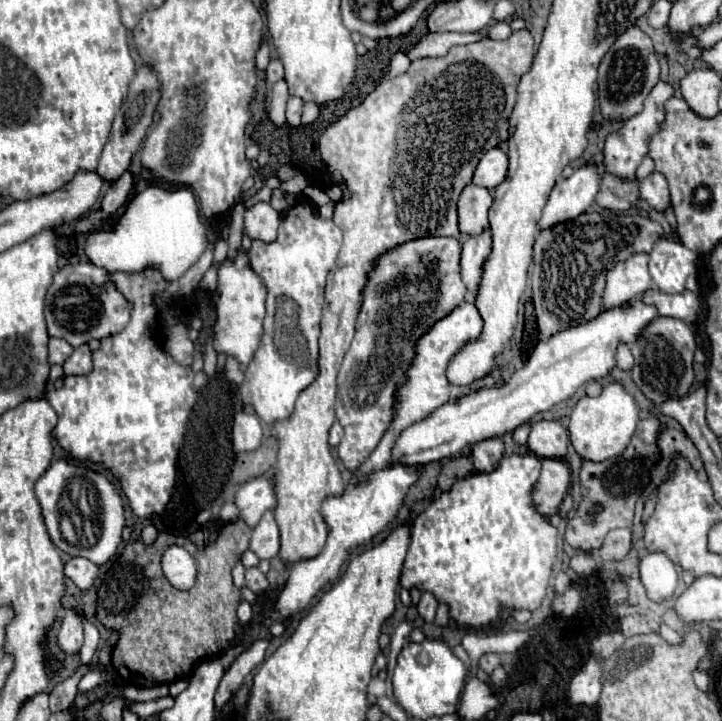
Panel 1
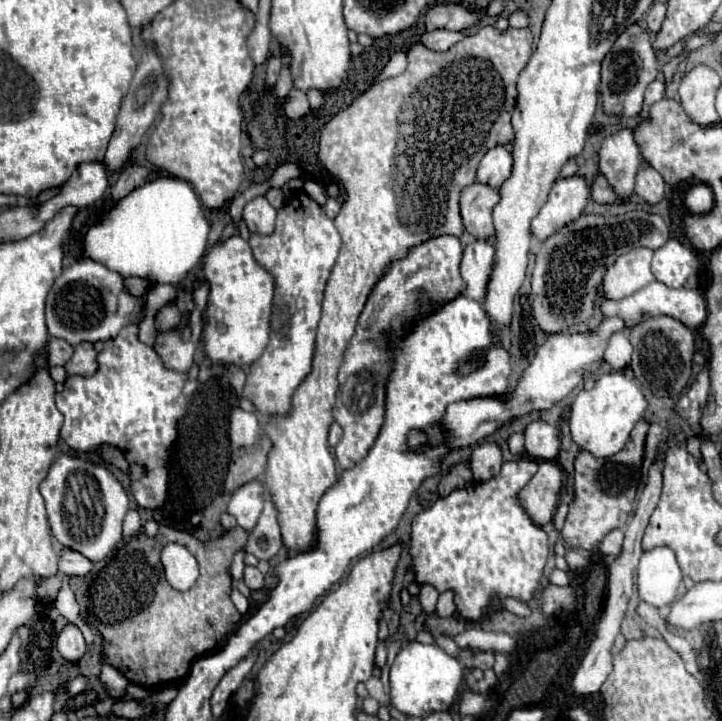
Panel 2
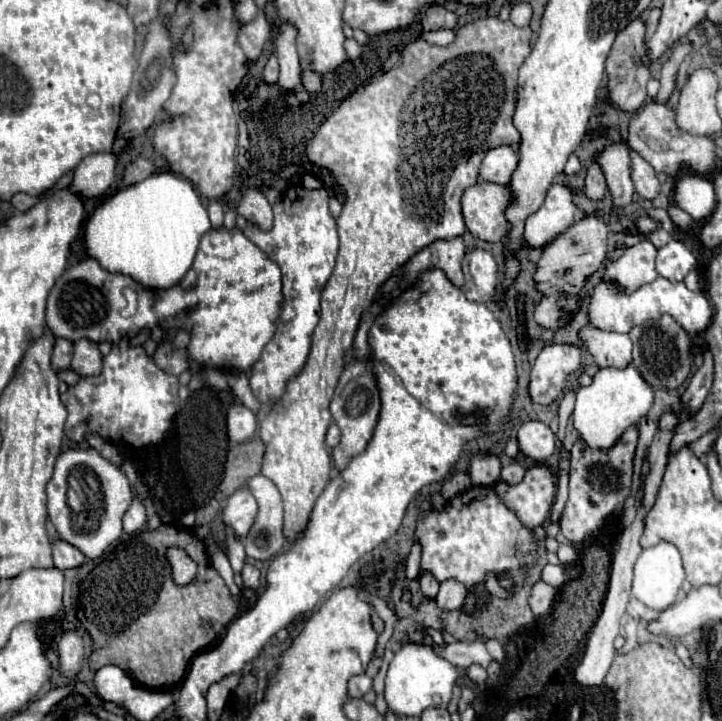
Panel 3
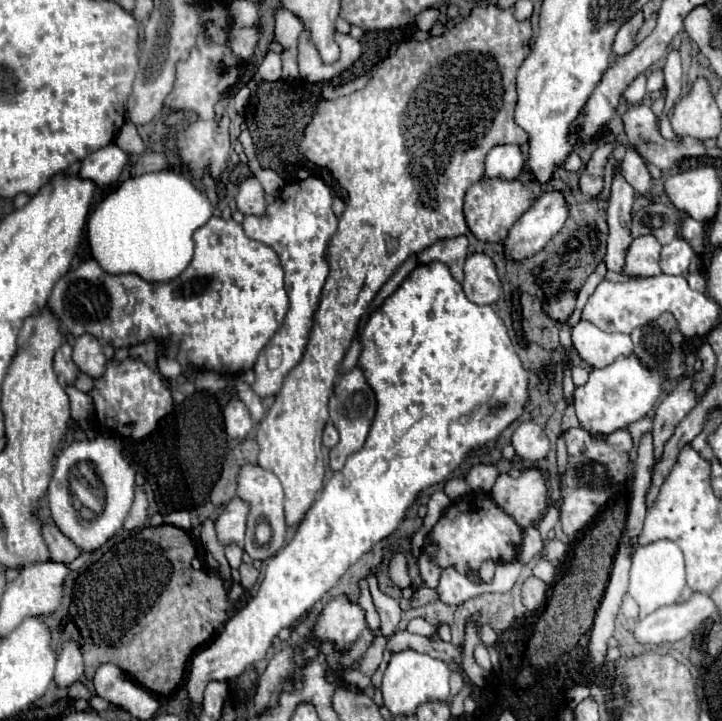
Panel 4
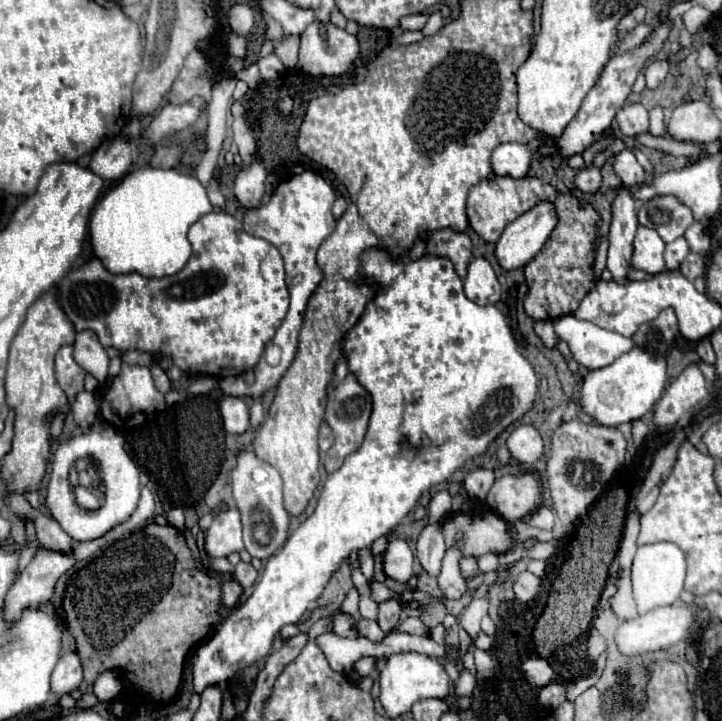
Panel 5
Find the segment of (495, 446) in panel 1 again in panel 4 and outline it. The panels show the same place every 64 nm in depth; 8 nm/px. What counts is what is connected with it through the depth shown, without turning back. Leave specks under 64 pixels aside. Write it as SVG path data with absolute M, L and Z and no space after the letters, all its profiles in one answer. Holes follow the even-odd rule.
M474 464L466 476L474 492L490 492L496 478L498 478L496 464Z

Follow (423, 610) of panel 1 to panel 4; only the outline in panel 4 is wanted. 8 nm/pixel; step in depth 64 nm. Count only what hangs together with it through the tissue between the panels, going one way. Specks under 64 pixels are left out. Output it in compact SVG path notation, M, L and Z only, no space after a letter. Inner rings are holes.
M422 552L422 556L420 556L418 568L420 568L420 576L422 576L424 586L426 586L426 588L436 590L438 580L440 580L440 570L438 570L438 566L436 566L436 564L432 564L432 562L428 560L428 556L426 556L424 552Z

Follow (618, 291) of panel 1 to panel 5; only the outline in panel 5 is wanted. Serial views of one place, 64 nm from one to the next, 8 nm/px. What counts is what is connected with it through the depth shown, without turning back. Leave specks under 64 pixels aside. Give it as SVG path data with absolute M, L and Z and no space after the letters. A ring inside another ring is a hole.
M638 226L634 238L634 252L632 252L632 268L644 270L648 274L658 274L664 270L664 242L656 230Z

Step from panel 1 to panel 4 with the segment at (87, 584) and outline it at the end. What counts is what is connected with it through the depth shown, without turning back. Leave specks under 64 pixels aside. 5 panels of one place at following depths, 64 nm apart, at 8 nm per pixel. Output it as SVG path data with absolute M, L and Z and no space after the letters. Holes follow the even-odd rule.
M42 526L42 534L50 548L52 560L58 560L60 564L70 564L80 556L78 546L74 546L56 526Z

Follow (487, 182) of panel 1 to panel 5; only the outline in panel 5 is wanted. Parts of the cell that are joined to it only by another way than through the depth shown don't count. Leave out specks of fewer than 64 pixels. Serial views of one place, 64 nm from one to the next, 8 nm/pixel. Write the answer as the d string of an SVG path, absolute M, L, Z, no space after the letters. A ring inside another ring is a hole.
M500 144L498 148L494 148L492 156L490 156L490 164L492 164L492 172L496 176L510 176L510 178L522 178L526 176L528 168L530 168L530 158L532 154L528 152L528 148L524 144Z

